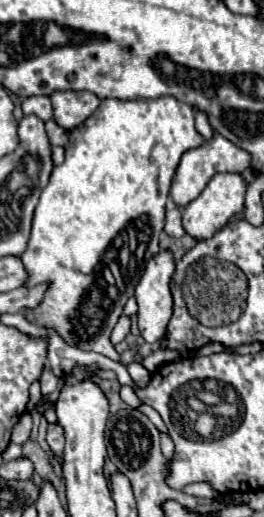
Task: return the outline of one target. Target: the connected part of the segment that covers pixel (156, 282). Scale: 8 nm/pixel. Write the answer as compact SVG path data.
M164 249L164 251L156 253L156 255L148 261L146 273L144 273L144 277L140 279L140 283L138 283L138 287L136 287L138 327L140 327L142 337L144 337L148 343L160 341L160 339L164 337L168 319L172 317L172 293L170 293L170 281L172 281L174 271L176 271L174 255L172 255L170 249Z

